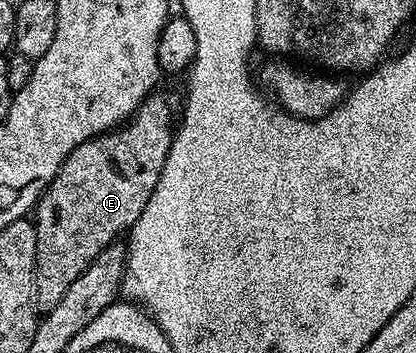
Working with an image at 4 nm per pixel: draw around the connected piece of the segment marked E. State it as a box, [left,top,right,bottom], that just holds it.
[34,93,174,313]

